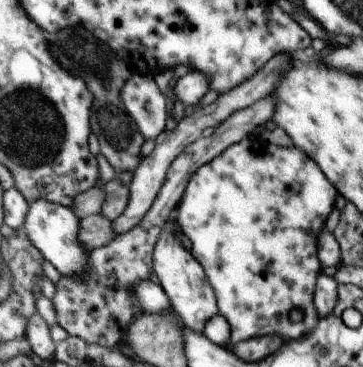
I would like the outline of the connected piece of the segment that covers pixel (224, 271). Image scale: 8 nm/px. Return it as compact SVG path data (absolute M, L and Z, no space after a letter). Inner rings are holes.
M246 137L227 147L210 163L196 169L196 175L190 179L182 199L174 209L173 217L180 225L180 231L188 237L192 255L196 255L196 259L200 259L200 263L204 263L204 271L208 271L208 281L212 287L216 287L215 293L219 299L220 313L230 323L231 341L234 345L236 341L243 342L254 338L252 335L260 335L260 333L280 333L280 337L284 337L284 339L302 339L316 329L319 311L316 311L315 308L314 295L318 288L320 267L323 266L319 260L319 239L324 231L324 221L326 221L326 217L329 217L330 211L334 207L334 197L338 196L334 186L335 184L327 178L327 175L324 175L323 169L307 152L302 151L296 145L293 147L278 146L260 137Z

